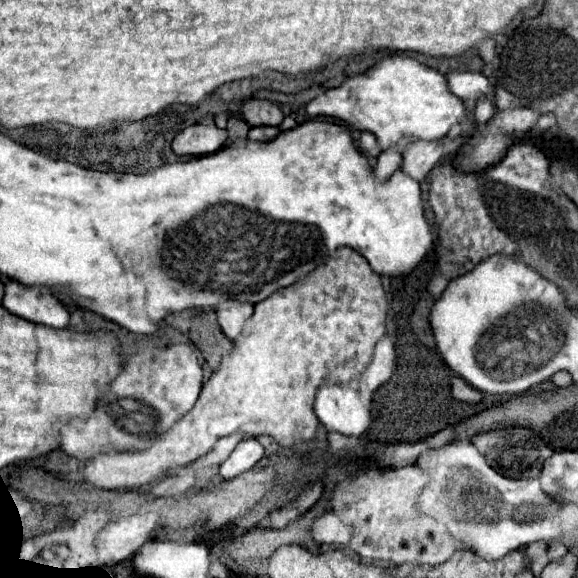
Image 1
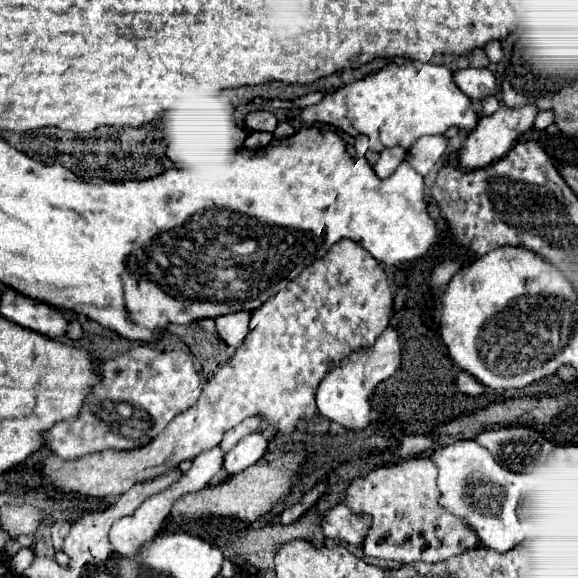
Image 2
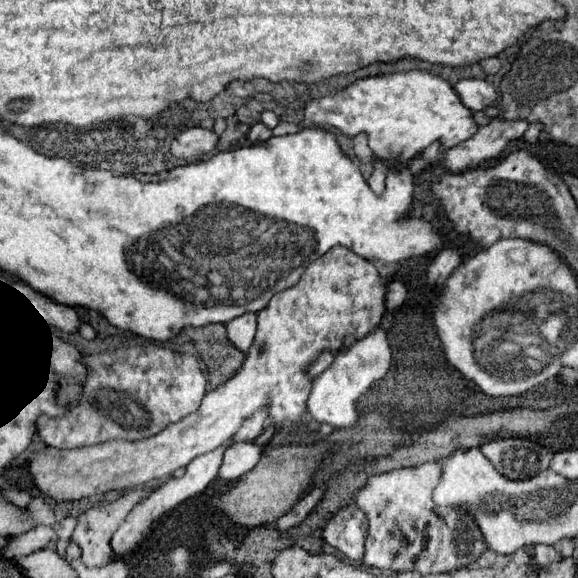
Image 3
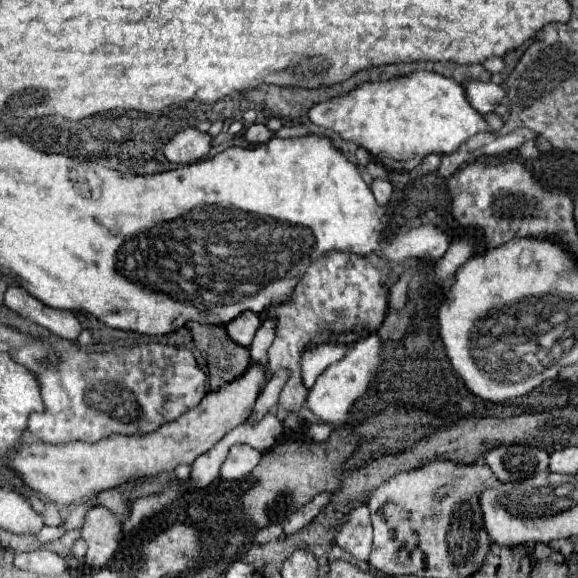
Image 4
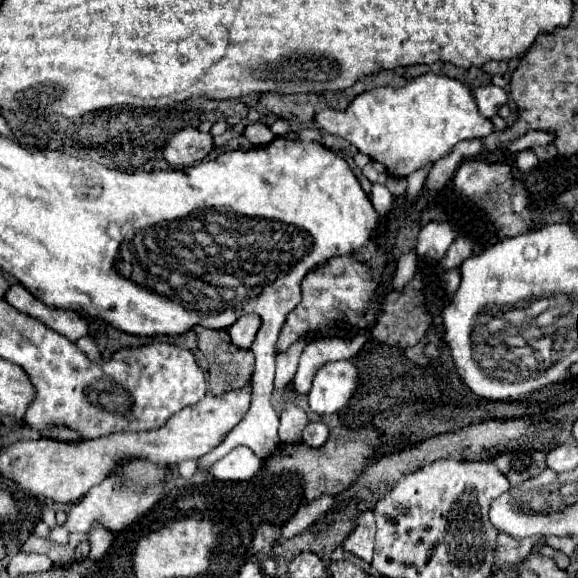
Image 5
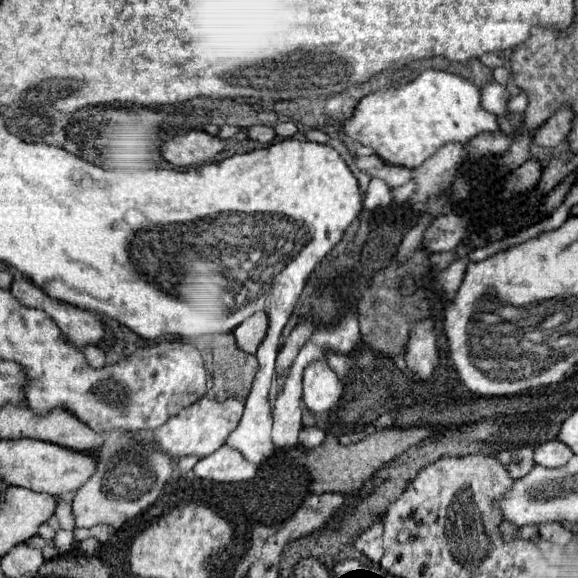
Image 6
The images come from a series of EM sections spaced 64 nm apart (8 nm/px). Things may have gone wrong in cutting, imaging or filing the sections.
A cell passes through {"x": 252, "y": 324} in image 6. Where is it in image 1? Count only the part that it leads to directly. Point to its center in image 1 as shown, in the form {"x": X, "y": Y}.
{"x": 231, "y": 314}

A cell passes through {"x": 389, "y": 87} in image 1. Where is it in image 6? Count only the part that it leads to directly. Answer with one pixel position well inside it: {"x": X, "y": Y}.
{"x": 405, "y": 125}

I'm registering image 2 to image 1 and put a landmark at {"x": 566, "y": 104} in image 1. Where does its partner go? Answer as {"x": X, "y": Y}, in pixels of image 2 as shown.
{"x": 570, "y": 98}

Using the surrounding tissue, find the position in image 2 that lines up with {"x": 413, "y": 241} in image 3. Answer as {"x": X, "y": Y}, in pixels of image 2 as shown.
{"x": 419, "y": 239}

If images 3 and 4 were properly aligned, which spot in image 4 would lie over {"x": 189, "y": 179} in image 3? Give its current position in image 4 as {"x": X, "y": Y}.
{"x": 185, "y": 179}

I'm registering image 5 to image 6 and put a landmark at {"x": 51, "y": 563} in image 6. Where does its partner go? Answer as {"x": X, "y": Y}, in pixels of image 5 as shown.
{"x": 55, "y": 567}

